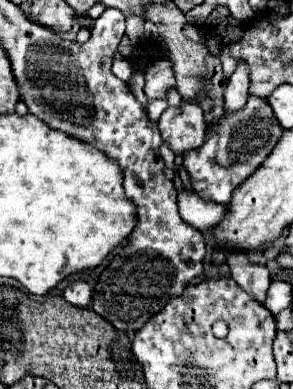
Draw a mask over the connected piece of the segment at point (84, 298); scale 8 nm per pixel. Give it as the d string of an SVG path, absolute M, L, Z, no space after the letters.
M74 281L64 291L64 299L74 307L90 307L92 305L92 289L84 281Z

